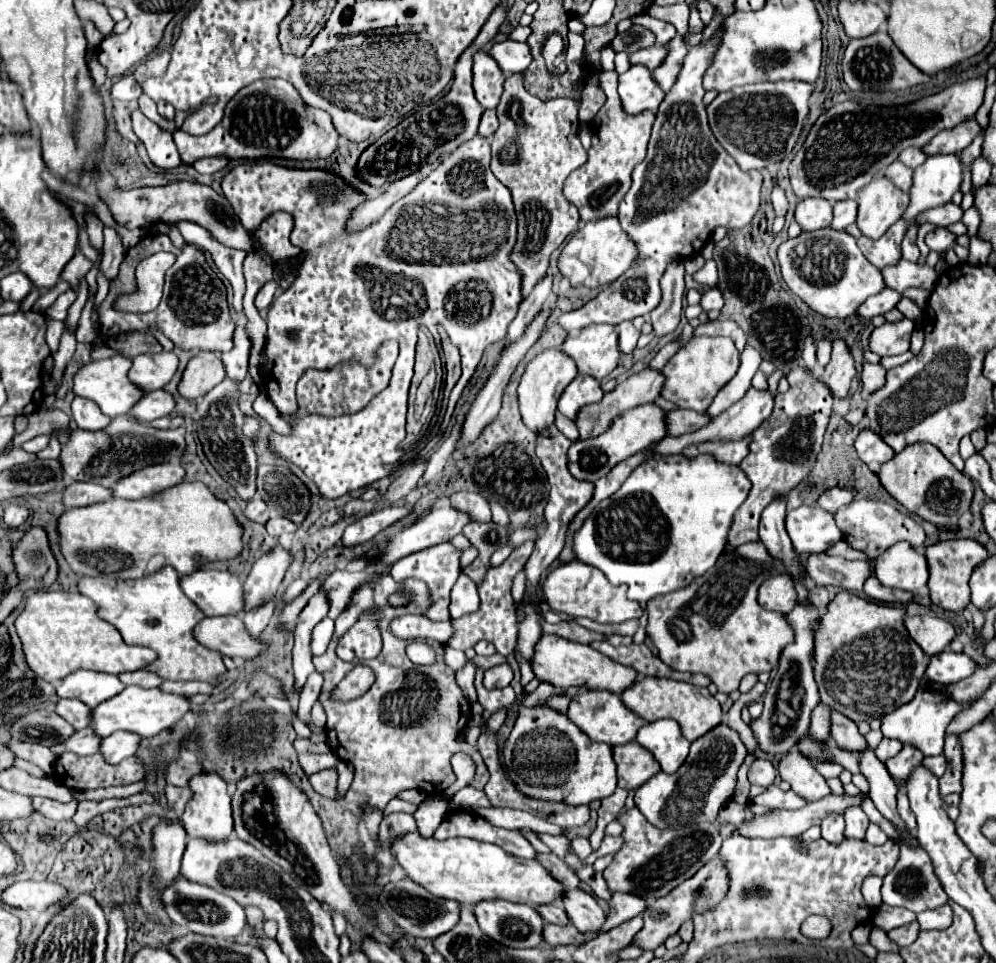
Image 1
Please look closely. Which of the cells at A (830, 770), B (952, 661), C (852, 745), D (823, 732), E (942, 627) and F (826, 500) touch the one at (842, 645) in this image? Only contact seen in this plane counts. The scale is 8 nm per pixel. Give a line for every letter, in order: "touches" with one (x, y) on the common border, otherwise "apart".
A: apart
B: touches (926, 669)
C: touches (845, 716)
D: touches (827, 704)
E: touches (912, 637)
F: apart

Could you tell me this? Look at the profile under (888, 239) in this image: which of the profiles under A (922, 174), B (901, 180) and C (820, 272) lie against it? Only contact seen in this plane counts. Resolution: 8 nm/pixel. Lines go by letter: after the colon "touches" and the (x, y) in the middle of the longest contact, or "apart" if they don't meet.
A: touches (903, 237)
B: apart
C: touches (865, 257)

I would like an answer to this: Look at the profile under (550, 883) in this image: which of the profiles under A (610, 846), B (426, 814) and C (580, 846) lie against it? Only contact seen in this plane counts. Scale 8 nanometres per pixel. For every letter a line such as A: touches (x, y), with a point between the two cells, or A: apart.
A: apart
B: touches (423, 836)
C: apart

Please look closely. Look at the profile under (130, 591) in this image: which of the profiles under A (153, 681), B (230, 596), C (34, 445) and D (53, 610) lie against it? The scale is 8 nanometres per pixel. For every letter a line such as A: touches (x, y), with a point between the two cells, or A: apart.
A: touches (155, 673)
B: touches (190, 598)
C: apart
D: touches (118, 629)

